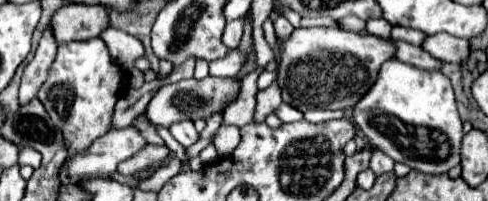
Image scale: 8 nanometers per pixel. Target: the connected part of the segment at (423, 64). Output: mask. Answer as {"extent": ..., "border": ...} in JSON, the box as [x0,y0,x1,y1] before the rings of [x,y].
{"extent":[389,39,441,69],"border":[[[389,39],[389,41],[395,45],[395,59],[399,59],[403,63],[411,63],[419,69],[439,69],[441,67],[441,61],[433,59],[421,47],[405,43],[405,41],[393,41],[393,39]]]}

